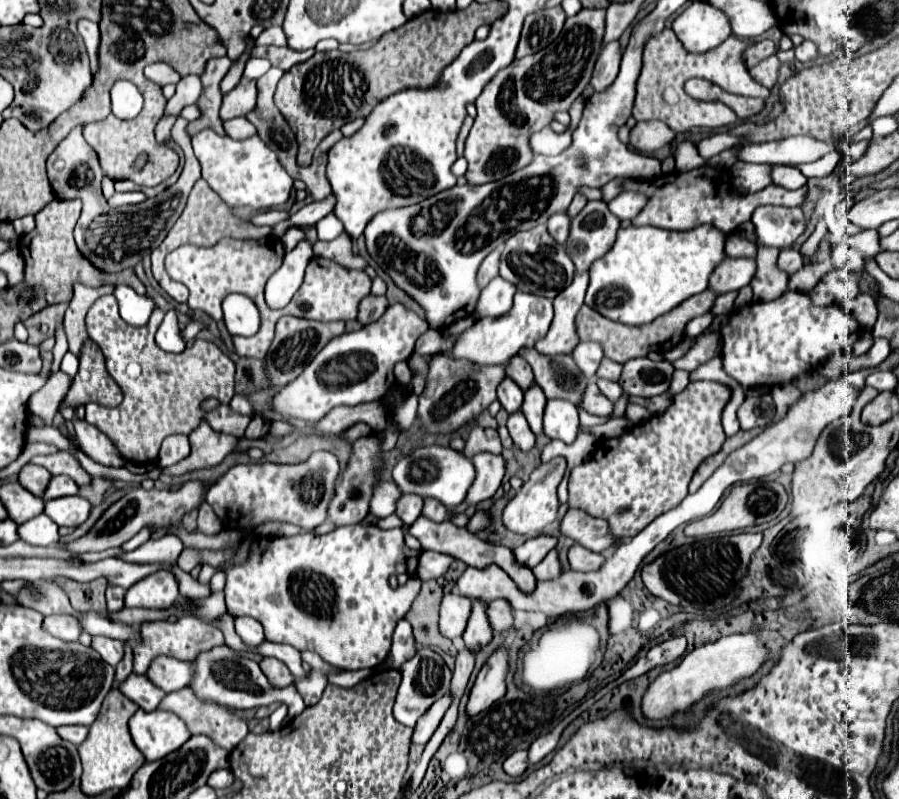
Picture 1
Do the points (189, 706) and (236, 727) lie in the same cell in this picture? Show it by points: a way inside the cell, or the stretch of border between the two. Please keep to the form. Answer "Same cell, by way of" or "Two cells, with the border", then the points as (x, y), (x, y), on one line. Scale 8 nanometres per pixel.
Same cell, by way of (222, 721)

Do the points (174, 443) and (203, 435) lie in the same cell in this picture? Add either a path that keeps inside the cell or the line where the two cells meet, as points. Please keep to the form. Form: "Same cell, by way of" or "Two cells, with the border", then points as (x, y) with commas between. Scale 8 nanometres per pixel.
Two cells, with the border (164, 468), (172, 467), (175, 463), (189, 455), (191, 446), (188, 436)

